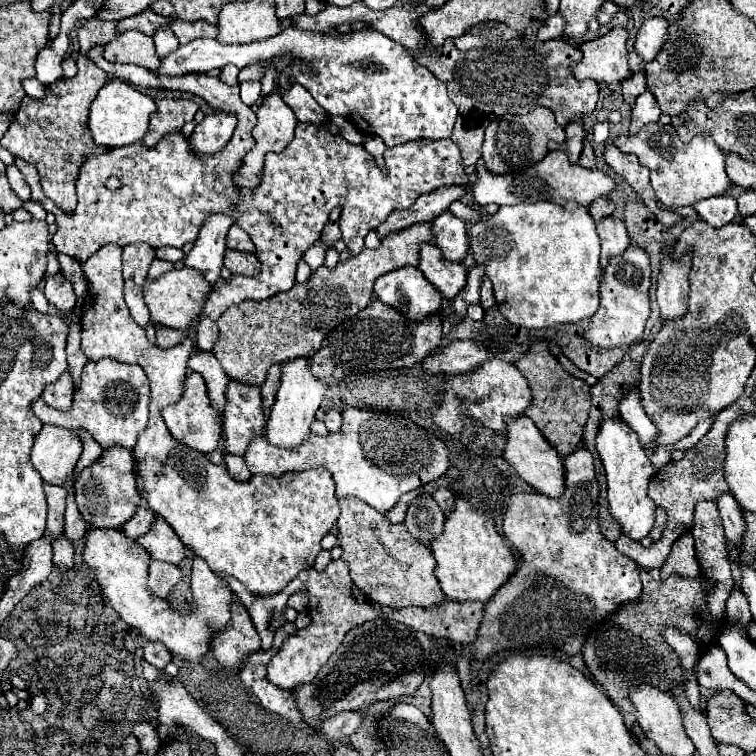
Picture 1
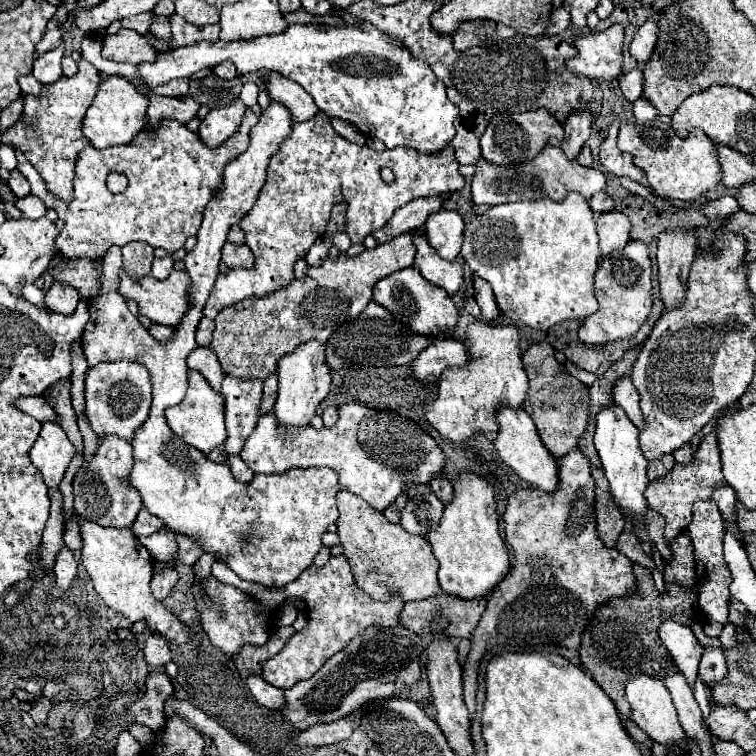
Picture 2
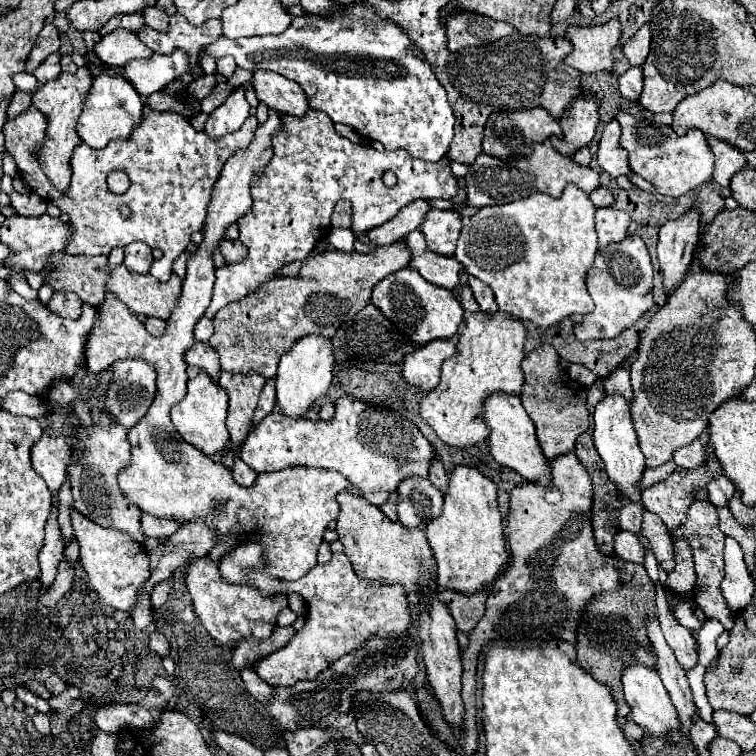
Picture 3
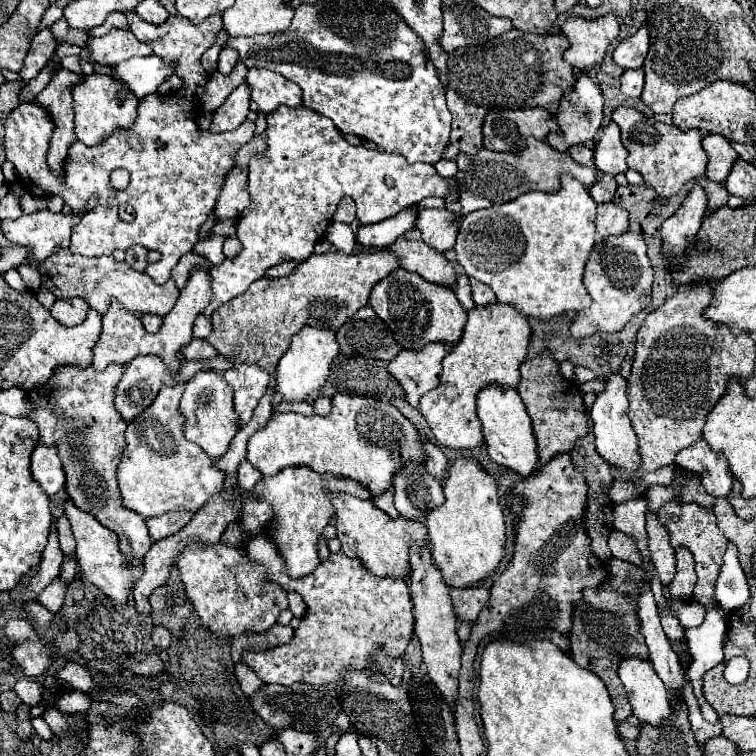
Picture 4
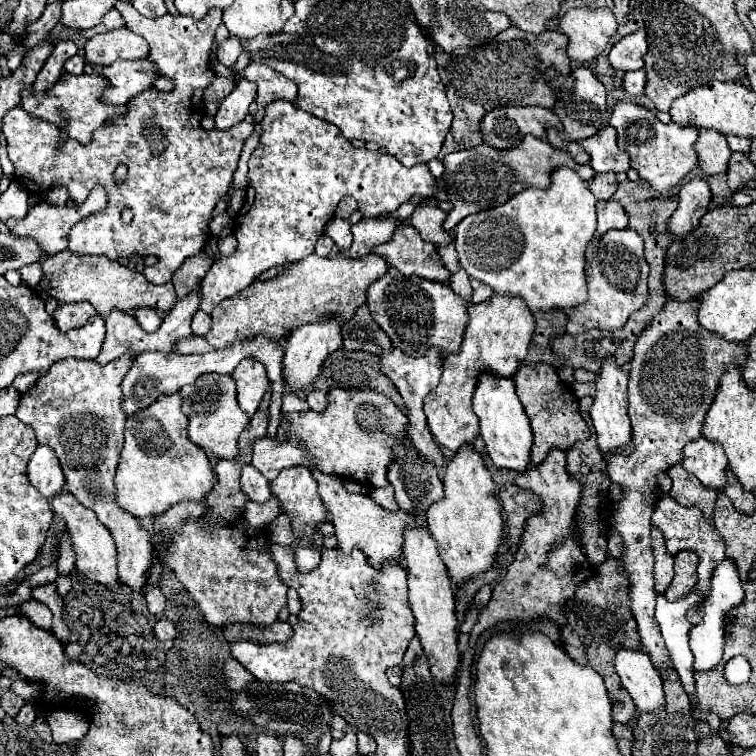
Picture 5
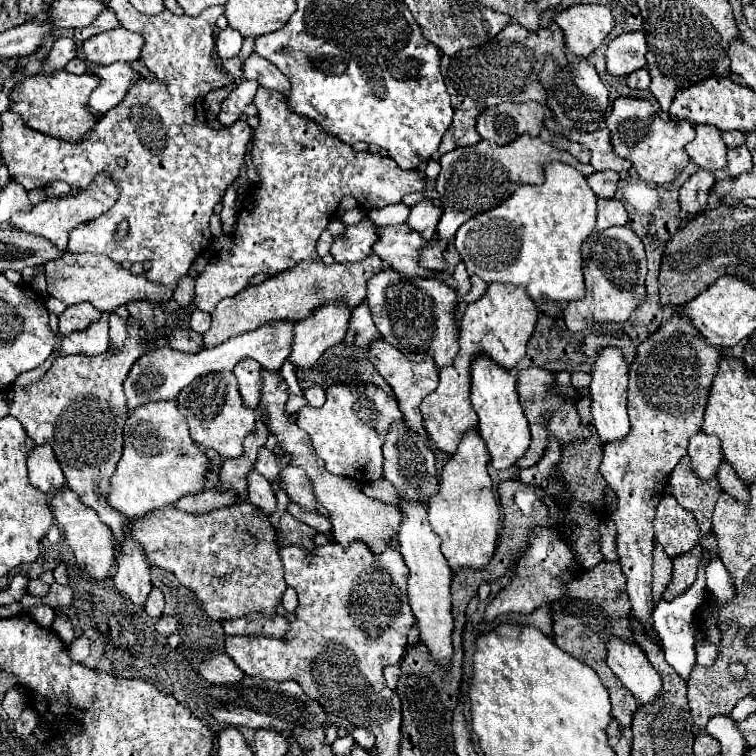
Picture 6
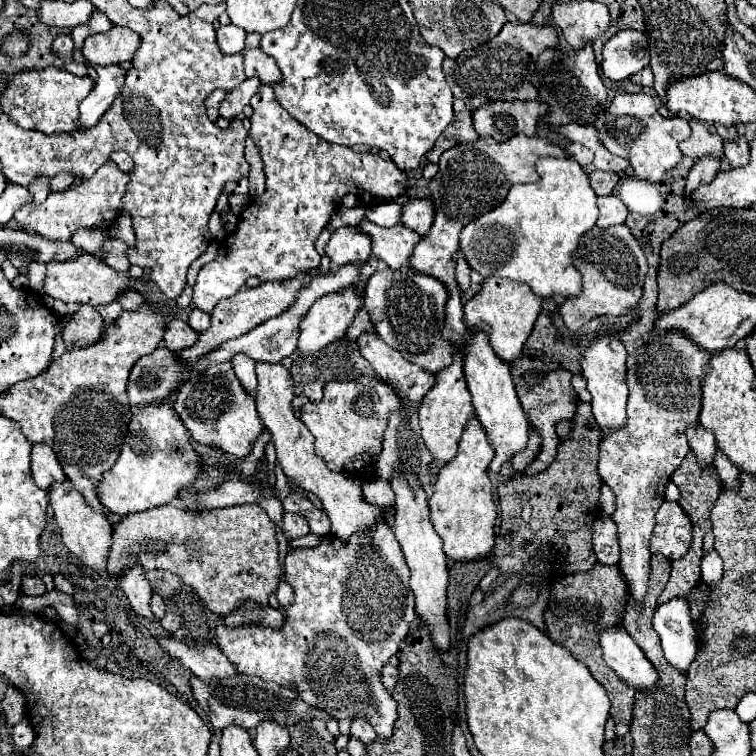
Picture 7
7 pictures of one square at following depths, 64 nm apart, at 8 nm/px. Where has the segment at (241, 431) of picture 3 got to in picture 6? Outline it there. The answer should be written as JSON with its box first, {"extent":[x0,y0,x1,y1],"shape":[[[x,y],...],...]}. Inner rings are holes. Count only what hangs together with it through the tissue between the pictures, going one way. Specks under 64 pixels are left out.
{"extent":[234,360,262,408],"shape":[[[240,360],[234,366],[234,376],[238,378],[238,388],[244,398],[244,404],[250,408],[256,408],[260,402],[260,390],[262,390],[262,378],[260,378],[262,366],[256,360]]]}

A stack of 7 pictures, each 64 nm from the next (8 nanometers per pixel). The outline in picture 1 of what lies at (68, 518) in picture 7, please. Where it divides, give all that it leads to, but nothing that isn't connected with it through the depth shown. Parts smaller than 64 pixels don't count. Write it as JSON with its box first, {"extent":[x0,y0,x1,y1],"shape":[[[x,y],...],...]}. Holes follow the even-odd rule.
{"extent":[84,526,230,662],"shape":[[[90,526],[86,534],[86,546],[84,546],[84,564],[94,572],[96,582],[100,584],[100,592],[104,600],[120,614],[120,618],[132,626],[140,628],[140,632],[150,640],[150,642],[162,642],[170,652],[190,660],[190,662],[200,662],[200,658],[208,652],[212,634],[216,630],[222,630],[230,622],[230,588],[224,580],[214,576],[210,570],[208,562],[202,558],[194,558],[192,564],[192,610],[190,614],[180,616],[174,612],[166,600],[154,596],[148,586],[148,562],[150,556],[148,552],[132,538],[128,538],[122,528],[96,528]]]}

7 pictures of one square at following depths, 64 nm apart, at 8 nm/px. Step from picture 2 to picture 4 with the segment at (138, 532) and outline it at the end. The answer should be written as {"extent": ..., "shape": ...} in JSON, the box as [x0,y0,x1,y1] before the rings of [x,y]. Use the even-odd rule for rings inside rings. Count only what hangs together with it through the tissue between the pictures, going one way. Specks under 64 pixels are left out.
{"extent":[148,510,192,540],"shape":[[[172,510],[164,516],[156,516],[156,518],[148,518],[148,530],[152,540],[160,540],[166,536],[172,536],[176,532],[180,532],[190,520],[192,520],[192,512],[188,510]]]}

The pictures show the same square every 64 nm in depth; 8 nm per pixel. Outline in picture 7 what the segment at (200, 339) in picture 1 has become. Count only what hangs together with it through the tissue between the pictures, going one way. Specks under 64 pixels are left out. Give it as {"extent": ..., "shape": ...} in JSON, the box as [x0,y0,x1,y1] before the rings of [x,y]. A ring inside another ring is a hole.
{"extent":[188,308,210,332],"shape":[[[194,308],[190,312],[190,318],[188,318],[188,324],[196,330],[196,332],[203,332],[210,326],[210,315],[198,308]]]}

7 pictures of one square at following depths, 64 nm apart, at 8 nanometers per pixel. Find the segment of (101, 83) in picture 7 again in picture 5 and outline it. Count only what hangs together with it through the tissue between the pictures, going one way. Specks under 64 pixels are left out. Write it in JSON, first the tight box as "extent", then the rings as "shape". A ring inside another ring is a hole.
{"extent":[100,60,158,106],"shape":[[[118,60],[102,68],[102,76],[108,80],[108,88],[102,92],[100,100],[110,106],[126,104],[132,96],[144,92],[152,86],[152,80],[158,76],[156,66],[144,60]]]}

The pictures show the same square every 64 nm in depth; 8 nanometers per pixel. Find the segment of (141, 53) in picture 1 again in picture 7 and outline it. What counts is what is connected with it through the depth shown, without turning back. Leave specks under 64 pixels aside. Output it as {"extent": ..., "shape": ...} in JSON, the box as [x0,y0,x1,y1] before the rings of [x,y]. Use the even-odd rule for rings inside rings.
{"extent":[82,26,140,66],"shape":[[[112,26],[112,30],[88,36],[82,46],[84,58],[94,66],[110,66],[130,62],[140,46],[140,36],[128,28]]]}

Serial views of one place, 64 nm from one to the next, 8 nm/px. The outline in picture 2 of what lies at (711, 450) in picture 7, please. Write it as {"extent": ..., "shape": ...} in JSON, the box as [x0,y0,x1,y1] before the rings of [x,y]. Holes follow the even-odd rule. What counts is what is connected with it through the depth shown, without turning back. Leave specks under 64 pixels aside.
{"extent":[672,444,736,520],"shape":[[[686,444],[686,446],[678,448],[676,452],[672,452],[672,456],[676,458],[678,464],[690,464],[694,460],[694,454],[696,454],[696,446],[690,446],[690,444]],[[726,482],[716,486],[714,494],[712,494],[712,500],[718,504],[722,516],[726,520],[736,520],[736,514],[734,514],[734,504],[736,504],[736,494],[732,490],[732,486],[728,486]]]}

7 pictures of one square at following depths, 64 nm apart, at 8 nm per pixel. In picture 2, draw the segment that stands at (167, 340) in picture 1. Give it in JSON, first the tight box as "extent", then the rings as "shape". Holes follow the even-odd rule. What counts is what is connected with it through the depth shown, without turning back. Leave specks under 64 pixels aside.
{"extent":[148,324,174,342],"shape":[[[152,324],[150,328],[148,328],[148,332],[156,338],[156,340],[160,340],[160,342],[166,342],[166,340],[170,340],[172,336],[174,336],[174,330],[172,330],[172,326],[164,326],[164,324]]]}

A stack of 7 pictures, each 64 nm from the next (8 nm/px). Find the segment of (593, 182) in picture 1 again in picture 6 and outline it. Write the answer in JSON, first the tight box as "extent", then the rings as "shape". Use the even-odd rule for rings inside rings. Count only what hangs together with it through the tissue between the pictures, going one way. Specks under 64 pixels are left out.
{"extent":[420,136,595,274],"shape":[[[520,136],[516,138],[516,142],[510,142],[508,146],[500,146],[488,140],[480,140],[474,146],[464,146],[464,148],[456,148],[452,152],[446,152],[440,158],[440,174],[436,178],[436,192],[440,194],[440,202],[442,202],[442,216],[436,228],[436,238],[428,242],[426,248],[420,250],[420,266],[436,272],[436,274],[444,274],[446,272],[446,262],[444,262],[444,252],[450,244],[450,240],[456,236],[456,230],[470,220],[476,214],[482,214],[486,210],[492,210],[496,206],[500,206],[518,184],[542,184],[544,182],[544,162],[550,160],[560,160],[566,164],[576,166],[584,176],[590,176],[595,172],[594,166],[584,166],[580,162],[576,162],[576,158],[572,158],[572,154],[568,154],[566,150],[558,150],[552,144],[542,142],[538,136],[530,138],[530,136]]]}

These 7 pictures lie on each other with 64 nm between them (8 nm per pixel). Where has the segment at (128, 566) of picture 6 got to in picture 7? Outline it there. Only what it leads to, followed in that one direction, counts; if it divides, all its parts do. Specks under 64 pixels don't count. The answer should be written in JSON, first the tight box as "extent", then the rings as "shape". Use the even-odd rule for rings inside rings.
{"extent":[118,566,154,620],"shape":[[[134,566],[134,568],[128,568],[128,572],[118,580],[124,594],[128,596],[130,604],[132,604],[132,610],[142,616],[144,620],[154,620],[154,614],[150,610],[150,596],[152,596],[152,590],[150,590],[150,584],[148,580],[144,578],[144,570],[142,566]]]}

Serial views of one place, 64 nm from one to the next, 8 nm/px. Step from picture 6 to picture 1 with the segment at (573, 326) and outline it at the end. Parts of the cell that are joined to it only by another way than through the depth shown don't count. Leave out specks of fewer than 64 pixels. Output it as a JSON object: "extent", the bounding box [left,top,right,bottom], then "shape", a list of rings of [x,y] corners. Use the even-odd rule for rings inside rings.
{"extent":[582,244,650,348],"shape":[[[630,244],[624,254],[610,258],[600,278],[600,308],[590,318],[590,328],[582,334],[594,346],[614,348],[630,346],[644,332],[644,324],[650,316],[650,260],[642,246]]]}

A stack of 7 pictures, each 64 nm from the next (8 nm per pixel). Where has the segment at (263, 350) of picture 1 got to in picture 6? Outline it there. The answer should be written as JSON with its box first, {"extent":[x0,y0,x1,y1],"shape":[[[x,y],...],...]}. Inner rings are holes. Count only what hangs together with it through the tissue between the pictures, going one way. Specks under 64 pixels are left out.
{"extent":[200,254,382,350],"shape":[[[370,254],[366,260],[362,262],[356,262],[356,264],[332,264],[332,266],[324,266],[322,262],[300,262],[296,268],[288,270],[288,272],[282,272],[274,278],[268,278],[264,280],[262,284],[258,286],[248,286],[244,290],[240,290],[236,296],[232,298],[224,298],[222,302],[216,304],[216,310],[212,312],[212,326],[210,330],[204,334],[204,346],[200,346],[200,350],[204,348],[212,348],[212,346],[218,346],[222,342],[226,342],[228,338],[234,338],[234,336],[240,336],[240,334],[246,334],[246,332],[252,332],[272,320],[292,320],[292,322],[298,322],[298,320],[304,320],[308,318],[308,314],[312,314],[312,310],[324,302],[330,302],[330,300],[346,300],[346,304],[350,308],[356,308],[360,302],[364,302],[366,298],[366,282],[382,270],[382,260],[376,258],[376,254]]]}

